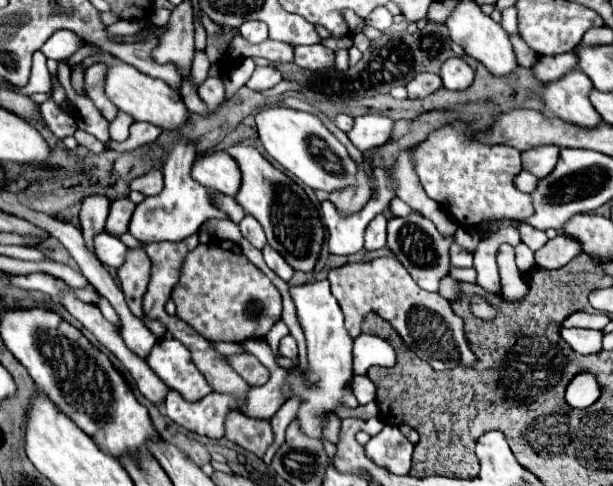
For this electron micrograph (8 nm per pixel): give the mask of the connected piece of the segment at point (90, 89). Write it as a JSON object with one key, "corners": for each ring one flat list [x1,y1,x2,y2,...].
{"corners":[[96,63,96,65,86,69,86,73,84,73,84,91,86,91,86,97,90,97,92,103,96,105,96,109,102,113,102,117,112,121,118,109,104,95,104,65]]}

